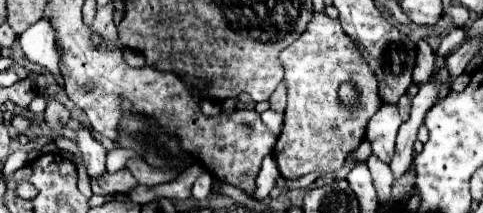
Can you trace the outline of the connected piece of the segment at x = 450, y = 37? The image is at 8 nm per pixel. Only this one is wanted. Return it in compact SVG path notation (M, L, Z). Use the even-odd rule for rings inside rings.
M456 27L456 29L448 31L448 33L444 35L442 43L440 43L440 49L438 49L438 53L440 53L440 55L448 55L448 51L450 51L450 49L454 49L456 45L462 45L462 43L464 43L464 39L466 39L466 33L464 33L464 29Z

